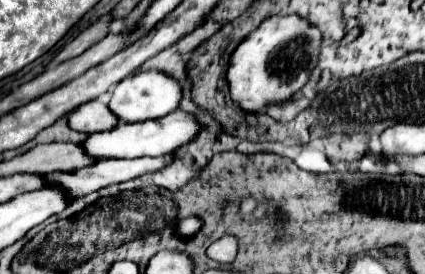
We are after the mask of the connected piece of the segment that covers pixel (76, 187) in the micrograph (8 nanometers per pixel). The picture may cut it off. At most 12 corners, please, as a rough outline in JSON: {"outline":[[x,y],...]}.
{"outline":[[161,157],[105,159],[77,173],[51,173],[71,197],[155,173],[173,161]]}

